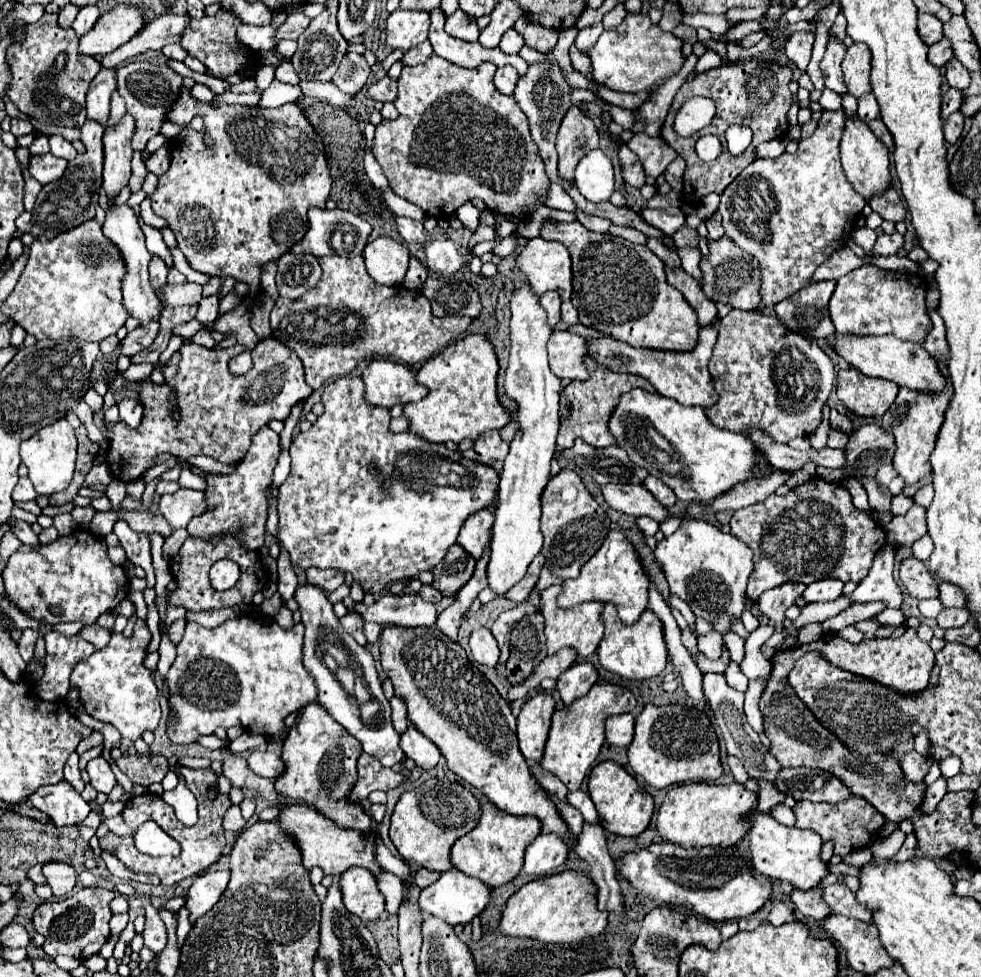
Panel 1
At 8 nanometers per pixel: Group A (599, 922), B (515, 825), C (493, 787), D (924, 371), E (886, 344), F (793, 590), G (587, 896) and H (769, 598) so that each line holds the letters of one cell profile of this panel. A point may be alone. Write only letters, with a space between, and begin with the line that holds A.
A G
B
C
D E
F H

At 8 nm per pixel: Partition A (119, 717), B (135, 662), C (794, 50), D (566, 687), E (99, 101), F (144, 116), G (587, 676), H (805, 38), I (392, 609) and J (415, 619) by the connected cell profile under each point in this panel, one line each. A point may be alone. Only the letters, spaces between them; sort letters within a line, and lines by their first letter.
A B
C H
D G
E
F
I J

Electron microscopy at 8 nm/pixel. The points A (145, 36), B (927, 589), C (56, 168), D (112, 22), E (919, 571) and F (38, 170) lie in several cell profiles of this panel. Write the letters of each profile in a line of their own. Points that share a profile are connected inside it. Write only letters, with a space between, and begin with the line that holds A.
A
B E
C F
D

